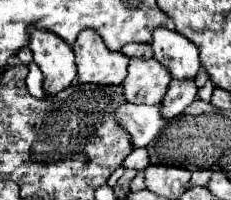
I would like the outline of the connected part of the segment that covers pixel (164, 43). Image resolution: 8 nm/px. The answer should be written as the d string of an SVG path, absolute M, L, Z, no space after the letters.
M164 27L154 29L152 49L154 57L170 71L174 79L194 77L200 69L198 47L178 31L170 31Z

